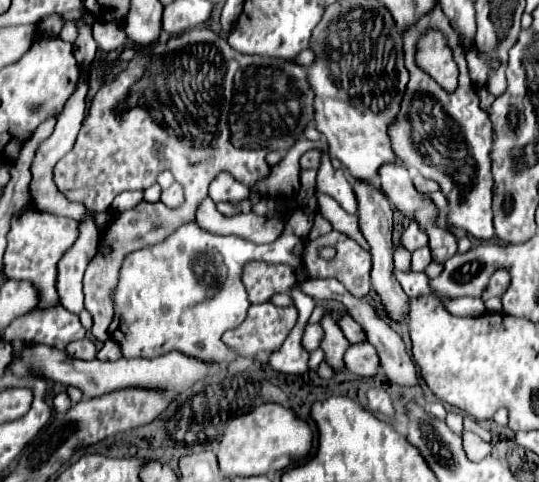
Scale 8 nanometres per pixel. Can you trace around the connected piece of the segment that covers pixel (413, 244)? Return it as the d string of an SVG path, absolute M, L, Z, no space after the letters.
M410 222L410 226L406 228L406 232L402 236L402 242L404 242L406 250L414 252L416 248L428 244L428 234L418 226L418 222Z

